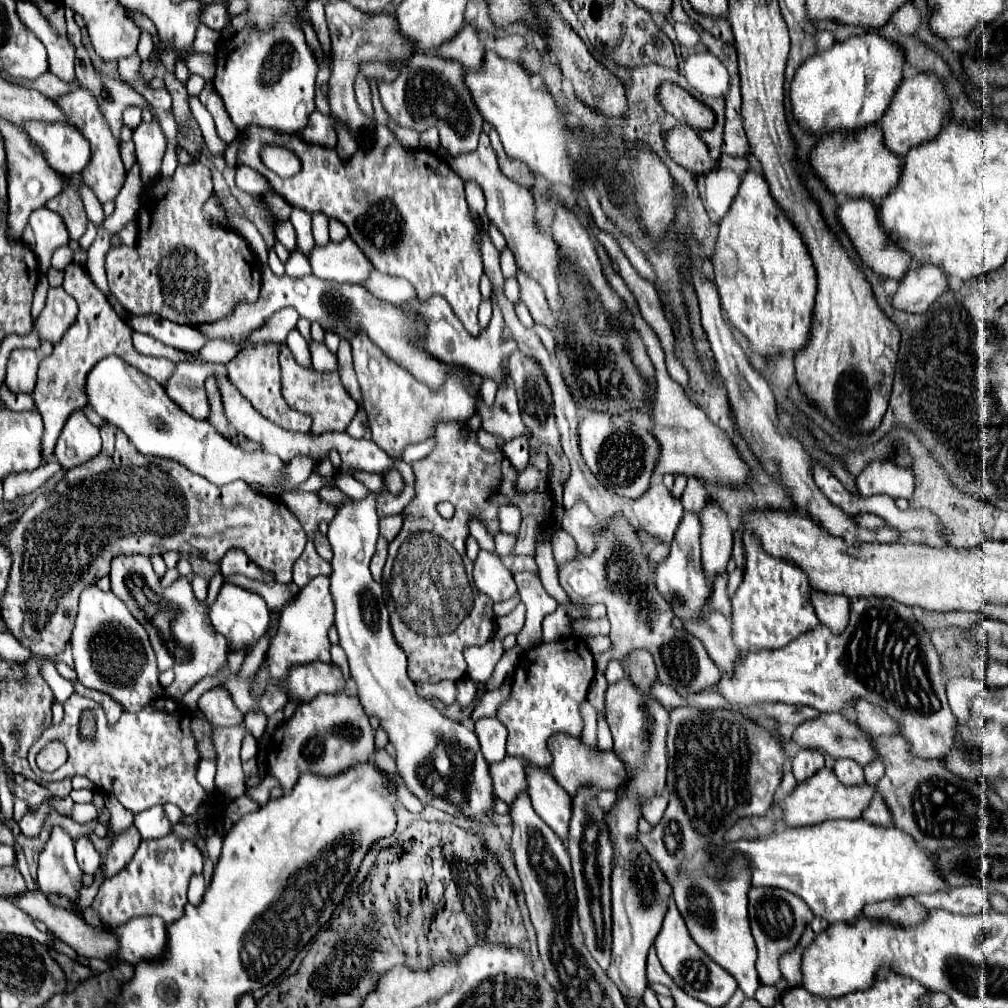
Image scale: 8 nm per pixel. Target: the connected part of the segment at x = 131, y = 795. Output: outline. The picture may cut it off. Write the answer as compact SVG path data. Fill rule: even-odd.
M71 694L65 702L65 718L61 724L51 724L33 744L29 750L29 764L33 772L45 782L63 780L65 776L85 776L97 784L101 792L115 794L115 798L133 814L143 812L155 804L171 802L177 804L183 814L193 816L201 804L211 804L211 796L203 792L195 778L199 752L195 748L189 722L189 710L173 698L163 696L145 706L141 712L121 714L121 720L115 726L107 726L103 708L97 702L79 694ZM85 710L93 712L95 716L97 732L93 738L83 738L79 734L81 712ZM51 740L61 740L69 750L69 758L55 772L41 772L35 764L35 756Z

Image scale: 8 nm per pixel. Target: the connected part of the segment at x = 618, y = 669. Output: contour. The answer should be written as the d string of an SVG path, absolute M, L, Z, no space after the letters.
M617 660L609 662L609 668L607 668L607 682L609 682L609 684L617 684L623 676L625 676L625 670L623 670L621 662L617 662Z

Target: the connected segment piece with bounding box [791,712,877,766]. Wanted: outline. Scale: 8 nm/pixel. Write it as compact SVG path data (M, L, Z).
M833 712L833 714L821 714L815 720L809 720L809 722L799 724L795 728L791 740L799 748L811 748L811 750L827 752L833 758L851 758L851 760L859 762L861 766L865 766L865 764L869 764L869 762L873 762L877 758L871 742L865 736L865 732L861 728L857 728L857 724L853 724L843 714L837 714L837 712Z

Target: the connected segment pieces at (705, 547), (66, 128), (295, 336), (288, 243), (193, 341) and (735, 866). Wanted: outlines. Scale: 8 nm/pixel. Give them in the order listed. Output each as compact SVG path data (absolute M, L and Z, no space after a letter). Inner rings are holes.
M709 500L699 512L701 520L701 552L703 568L709 582L715 580L719 572L725 572L725 566L731 558L733 548L733 530L729 526L727 514L715 500Z
M25 122L23 130L55 172L75 178L89 164L89 142L73 126L65 122Z
M293 328L291 332L289 332L289 336L287 336L287 340L285 340L287 344L289 344L289 348L291 348L291 352L293 352L293 356L295 356L295 360L303 366L307 366L307 368L311 368L311 358L309 358L309 348L307 348L307 342L305 342L305 338L299 334L299 330L297 328Z
M289 220L275 224L275 238L277 238L289 252L295 250L297 238L295 238L295 230L293 230L293 226L289 224Z
M131 316L129 326L133 330L147 334L147 336L163 342L165 346L171 346L181 352L197 354L207 344L207 336L201 330L197 330L193 326L173 324L169 320L159 320L153 316Z
M681 706L669 710L671 714L671 724L669 724L669 772L667 772L667 786L671 792L669 806L665 810L665 816L661 822L649 832L649 834L639 834L639 842L643 848L653 856L657 866L663 870L665 876L669 876L673 884L673 898L677 904L677 910L681 912L687 930L695 944L711 956L715 964L725 968L739 984L739 988L745 992L747 998L755 996L755 990L759 988L759 976L755 972L755 960L757 960L757 948L751 936L749 928L748 914L748 892L749 876L751 871L749 863L744 856L737 854L729 864L729 879L711 880L703 874L703 868L707 866L705 862L711 860L713 854L723 852L723 834L727 828L731 828L733 822L737 822L743 816L761 816L767 814L771 804L773 804L773 794L781 782L783 776L783 764L789 758L785 752L783 744L773 738L767 730L761 726L753 724L745 716L729 710L697 710L691 706ZM669 822L677 822L681 842L679 846L671 852L667 850L663 836L665 828ZM677 866L683 866L685 872L677 876Z

